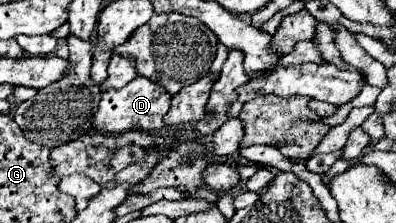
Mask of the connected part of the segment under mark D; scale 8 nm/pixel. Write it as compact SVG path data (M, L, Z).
M135 77L121 89L103 91L99 111L95 113L95 131L101 133L127 133L127 131L145 131L159 133L165 127L165 115L171 107L171 95L159 83L151 83L147 77Z

